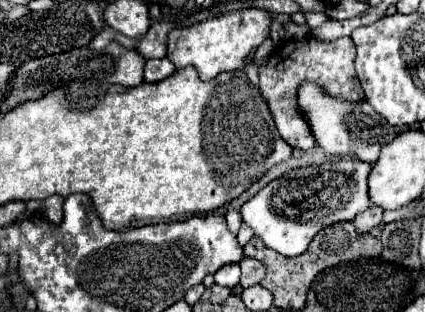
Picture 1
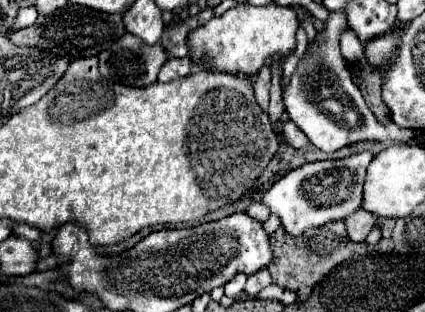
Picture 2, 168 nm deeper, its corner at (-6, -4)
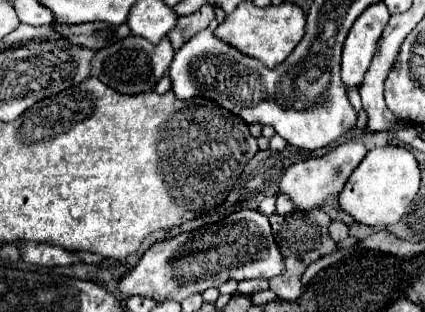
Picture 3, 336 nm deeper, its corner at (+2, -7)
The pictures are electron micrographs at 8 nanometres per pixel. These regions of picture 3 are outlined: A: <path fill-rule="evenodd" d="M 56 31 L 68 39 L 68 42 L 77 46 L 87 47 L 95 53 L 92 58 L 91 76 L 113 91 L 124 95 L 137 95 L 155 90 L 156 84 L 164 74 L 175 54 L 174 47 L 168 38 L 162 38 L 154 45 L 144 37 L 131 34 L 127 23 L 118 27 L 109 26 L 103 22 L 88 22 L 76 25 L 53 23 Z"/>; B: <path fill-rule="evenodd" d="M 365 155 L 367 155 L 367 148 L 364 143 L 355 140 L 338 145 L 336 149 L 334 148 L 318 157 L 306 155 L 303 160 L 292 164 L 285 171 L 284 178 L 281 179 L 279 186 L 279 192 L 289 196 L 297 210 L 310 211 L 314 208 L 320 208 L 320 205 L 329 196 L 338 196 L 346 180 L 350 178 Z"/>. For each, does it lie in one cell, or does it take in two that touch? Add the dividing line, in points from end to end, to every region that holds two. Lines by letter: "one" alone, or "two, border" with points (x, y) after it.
A: two, border (130, 34), (113, 42), (97, 50)
B: one

